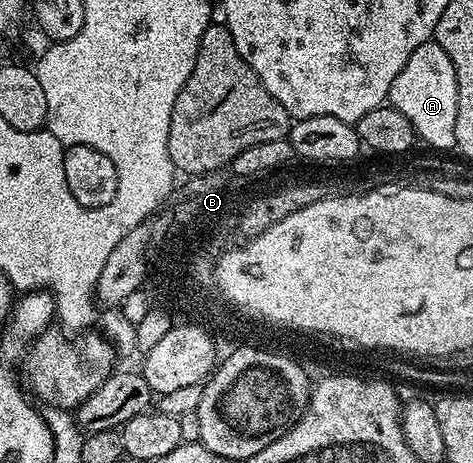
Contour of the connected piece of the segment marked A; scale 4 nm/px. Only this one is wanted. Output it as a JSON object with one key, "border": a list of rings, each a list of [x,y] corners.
{"border":[[[436,42],[420,45],[412,57],[408,57],[408,65],[400,69],[396,81],[392,81],[389,106],[394,107],[412,125],[415,136],[422,139],[430,147],[438,151],[455,150],[456,141],[456,69],[452,69],[452,61],[444,49]]]}

